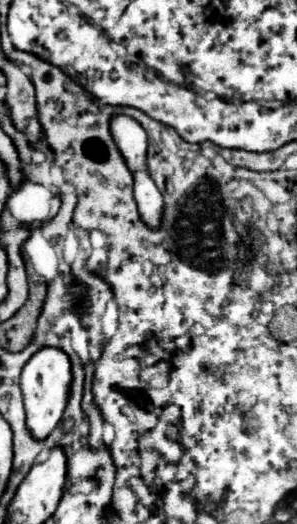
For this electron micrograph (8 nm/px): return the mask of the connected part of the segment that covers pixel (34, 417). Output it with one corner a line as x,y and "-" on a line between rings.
41,348
41,352
35,352
31,360
25,364
21,372
21,392
27,414
27,428
33,434
33,438
47,438
49,432
59,424
65,404
69,402
71,380
71,360
61,348

